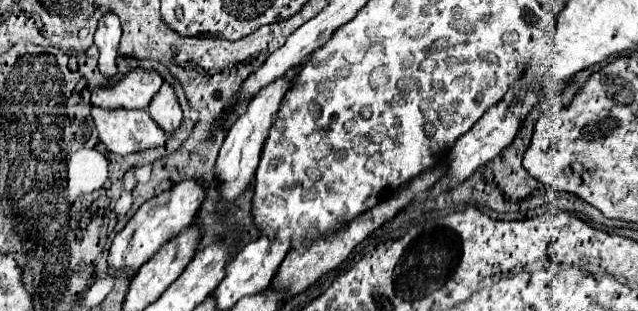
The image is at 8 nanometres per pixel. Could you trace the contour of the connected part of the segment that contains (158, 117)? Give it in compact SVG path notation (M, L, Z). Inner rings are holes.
M170 82L162 84L162 88L152 98L148 110L150 110L150 116L154 118L154 122L160 124L160 128L168 134L172 130L176 130L176 126L180 126L180 122L182 122L182 108L178 104L176 92Z

